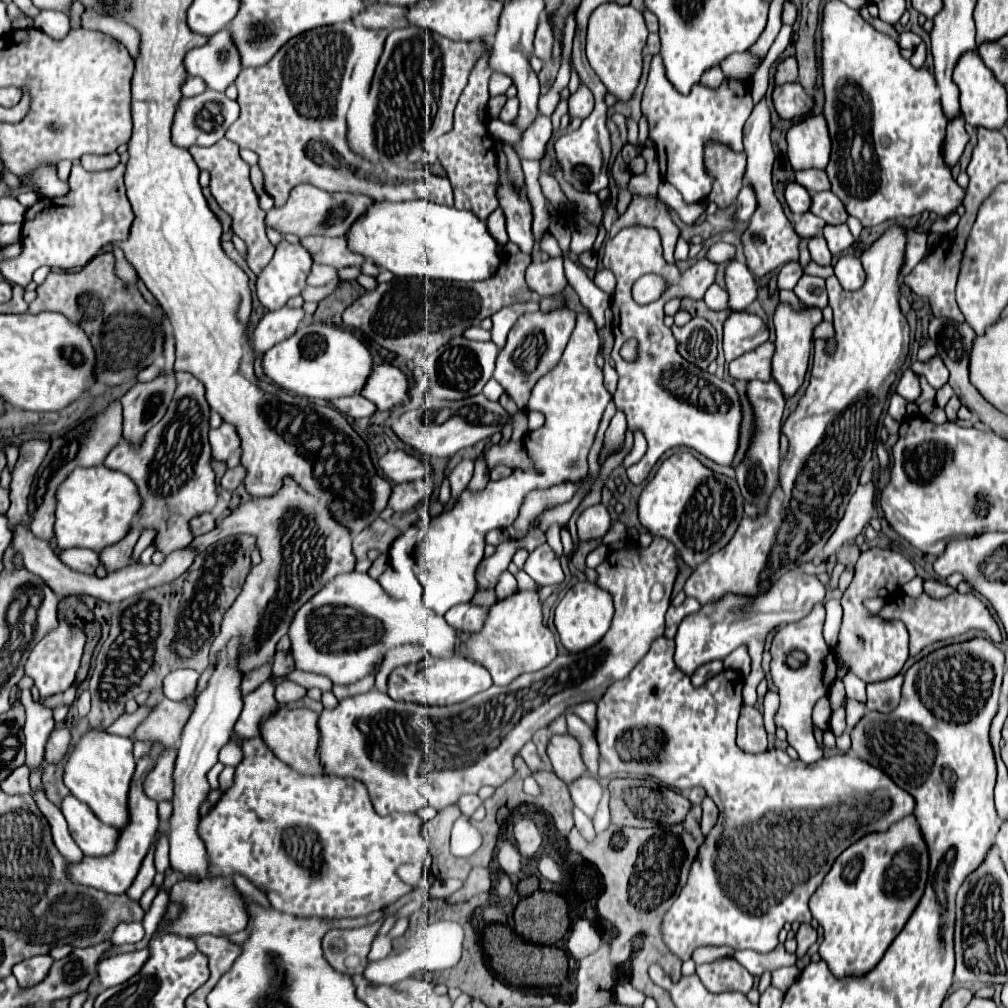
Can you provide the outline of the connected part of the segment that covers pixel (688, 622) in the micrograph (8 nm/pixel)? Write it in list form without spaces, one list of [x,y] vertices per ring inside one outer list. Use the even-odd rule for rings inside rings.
[[[802,572],[784,574],[780,582],[774,582],[774,586],[770,586],[770,590],[766,590],[766,594],[760,594],[758,598],[724,594],[718,602],[704,604],[698,612],[686,616],[680,622],[676,634],[674,662],[682,672],[690,676],[698,666],[710,660],[724,660],[738,646],[747,646],[752,663],[750,674],[744,680],[742,697],[745,705],[754,706],[758,699],[756,688],[765,678],[761,661],[766,636],[780,624],[802,620],[812,610],[812,606],[822,600],[824,600],[824,586],[820,584],[820,580],[816,576],[806,576]]]

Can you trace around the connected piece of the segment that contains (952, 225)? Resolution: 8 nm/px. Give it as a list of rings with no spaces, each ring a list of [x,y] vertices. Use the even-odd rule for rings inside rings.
[[[953,212],[945,218],[938,218],[931,226],[931,232],[947,234],[957,228],[960,216],[957,212]]]

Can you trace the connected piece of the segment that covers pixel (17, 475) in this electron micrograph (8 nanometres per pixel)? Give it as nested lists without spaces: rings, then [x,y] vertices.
[[[30,440],[30,442],[22,442],[20,446],[20,456],[12,470],[12,482],[10,482],[10,508],[6,512],[10,528],[16,522],[26,522],[26,524],[30,522],[30,516],[26,512],[28,492],[30,492],[34,474],[42,464],[48,448],[50,448],[50,442],[44,442],[44,440]]]

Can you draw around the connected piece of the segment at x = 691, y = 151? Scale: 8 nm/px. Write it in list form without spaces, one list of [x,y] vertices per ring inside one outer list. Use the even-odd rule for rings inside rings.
[[[654,56],[648,84],[642,98],[642,114],[648,120],[648,136],[656,146],[660,174],[666,176],[684,198],[684,202],[700,202],[710,194],[714,178],[706,174],[702,150],[706,142],[720,142],[734,152],[742,152],[742,126],[752,112],[750,86],[738,80],[724,80],[718,90],[696,84],[688,96],[682,96],[664,76],[662,58]]]

